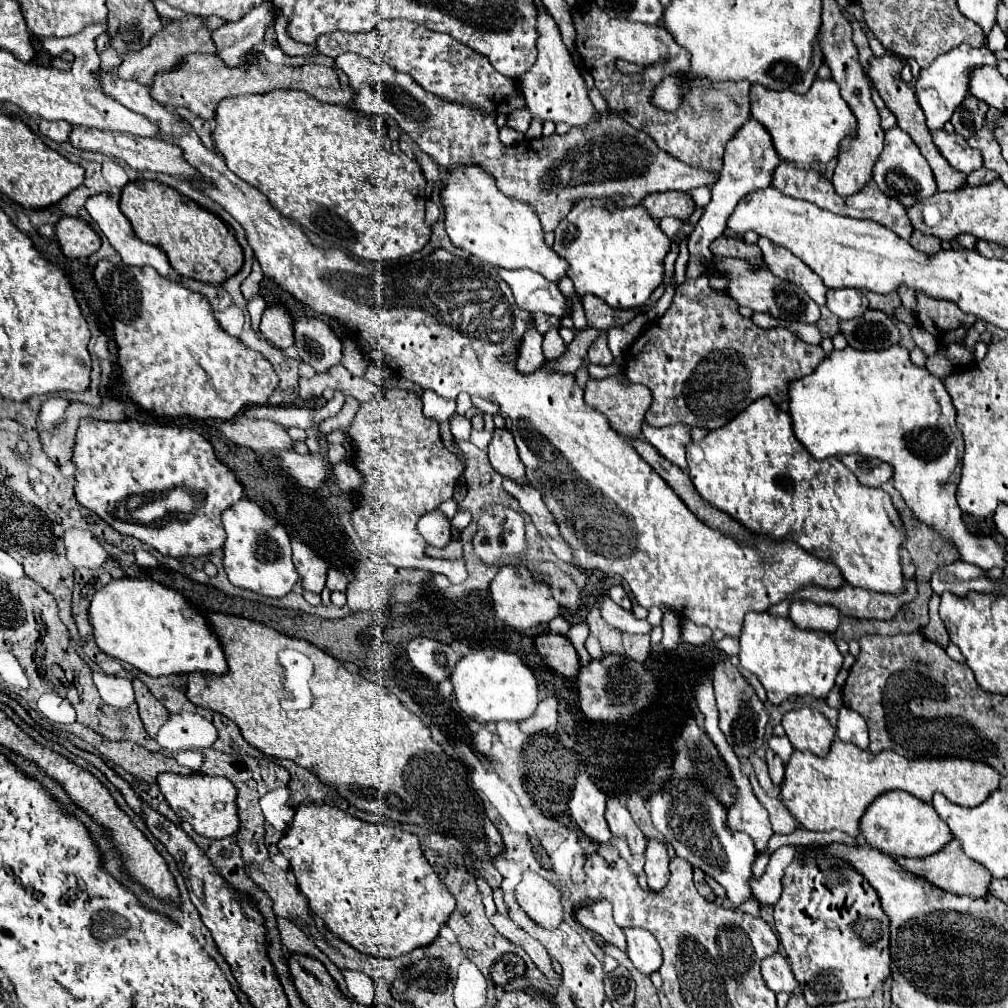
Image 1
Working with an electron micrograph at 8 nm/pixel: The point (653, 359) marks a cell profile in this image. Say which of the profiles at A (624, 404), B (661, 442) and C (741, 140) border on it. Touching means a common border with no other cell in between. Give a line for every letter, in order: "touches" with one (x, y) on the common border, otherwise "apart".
A: touches (646, 387)
B: touches (667, 425)
C: touches (696, 277)

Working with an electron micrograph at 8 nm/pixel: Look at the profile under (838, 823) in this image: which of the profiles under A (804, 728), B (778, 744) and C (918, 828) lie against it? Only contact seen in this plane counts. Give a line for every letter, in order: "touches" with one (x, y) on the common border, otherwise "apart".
A: touches (814, 752)
B: touches (790, 757)
C: touches (886, 792)

